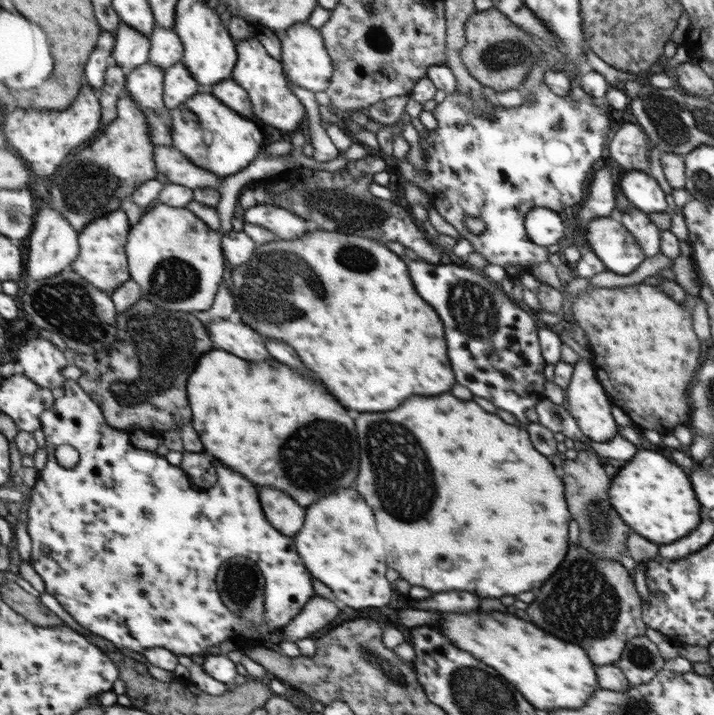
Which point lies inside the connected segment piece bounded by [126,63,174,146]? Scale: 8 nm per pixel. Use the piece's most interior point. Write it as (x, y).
(145, 84)

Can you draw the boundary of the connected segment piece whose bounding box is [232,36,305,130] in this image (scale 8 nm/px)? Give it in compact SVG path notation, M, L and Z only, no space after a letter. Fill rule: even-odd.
M255 36L237 41L236 48L239 58L232 78L249 92L257 118L265 124L273 124L279 130L293 130L301 122L305 112L303 112L303 106L299 104L299 100L289 92L279 62L273 60L269 54L265 54L265 50L261 48L261 44L257 42Z

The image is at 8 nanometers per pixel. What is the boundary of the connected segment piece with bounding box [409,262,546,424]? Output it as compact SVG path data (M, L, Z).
M409 262L409 276L413 276L413 284L417 284L417 292L421 292L421 298L427 304L433 304L437 308L437 316L445 320L445 340L449 340L449 364L453 364L453 376L457 376L457 384L465 386L473 396L489 400L493 406L509 412L515 416L519 424L527 424L525 410L533 408L543 398L543 384L546 382L543 374L545 360L543 354L539 354L537 344L537 330L533 324L533 318L525 314L521 308L511 304L511 298L503 291L497 290L497 286L490 279L475 271L467 270L467 266L431 266L427 262Z

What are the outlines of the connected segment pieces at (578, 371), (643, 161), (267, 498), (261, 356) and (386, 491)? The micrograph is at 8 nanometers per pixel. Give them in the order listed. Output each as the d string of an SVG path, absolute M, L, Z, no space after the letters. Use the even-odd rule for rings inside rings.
M577 360L573 365L573 372L569 383L563 389L563 404L571 413L573 420L579 426L580 431L593 442L605 442L612 439L615 434L615 424L611 418L611 402L601 390L601 384L595 380L595 372L591 370L589 362Z
M629 122L613 134L607 144L609 156L621 168L631 171L649 172L649 158L647 158L647 136L639 125Z
M261 488L261 508L265 508L265 516L277 532L295 536L295 532L300 531L303 508L299 508L287 494L273 488Z
M217 318L209 324L209 334L219 349L227 350L249 362L263 362L269 358L263 338L247 324L235 324L227 318Z
M451 394L441 396L411 396L391 412L371 412L371 414L357 414L357 444L361 456L361 472L357 472L355 490L369 500L369 508L373 508L373 518L377 520L377 532L385 536L389 544L389 568L393 568L399 578L409 582L411 586L429 588L433 592L453 590L467 590L481 598L499 598L499 596L513 596L519 592L527 592L531 588L539 588L547 574L555 570L555 566L565 556L567 548L567 522L569 512L563 500L563 486L561 480L555 476L549 460L541 456L531 442L527 440L527 432L519 430L511 424L503 424L497 416L485 414L475 406L475 402L463 402L453 398Z

